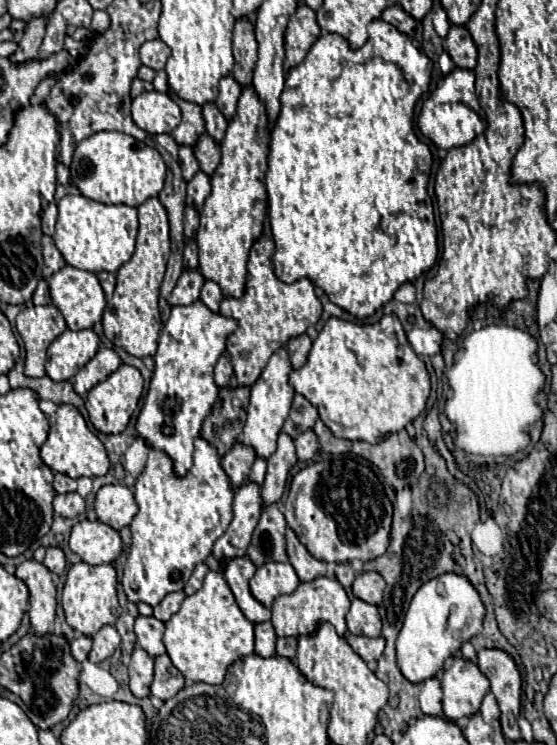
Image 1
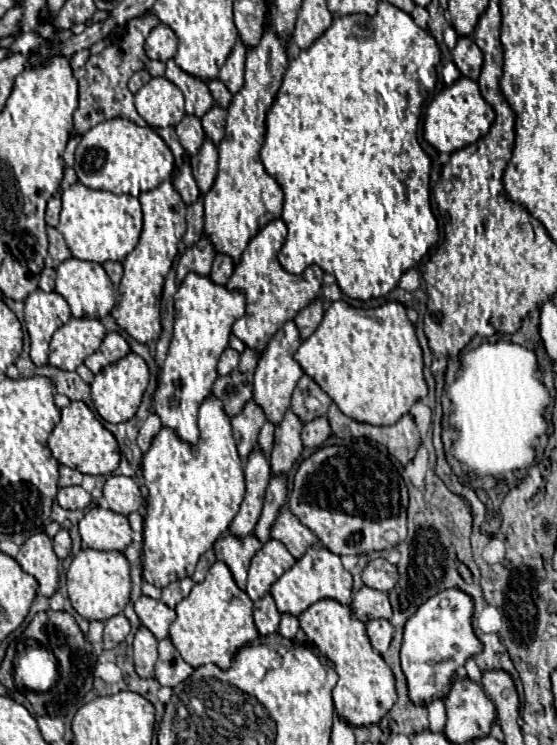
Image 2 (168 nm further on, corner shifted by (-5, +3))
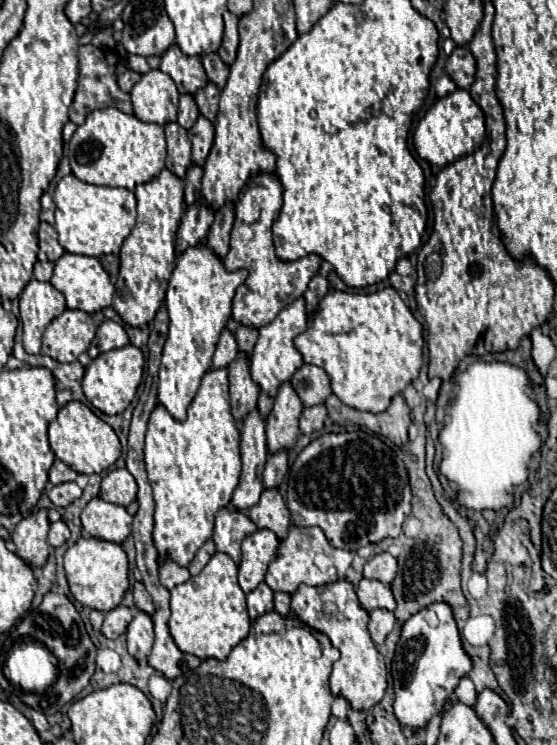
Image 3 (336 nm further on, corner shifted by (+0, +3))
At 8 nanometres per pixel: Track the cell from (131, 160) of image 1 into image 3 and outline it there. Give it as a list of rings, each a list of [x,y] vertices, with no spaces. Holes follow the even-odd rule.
[[[105,107],[97,109],[87,115],[85,123],[77,127],[69,141],[69,163],[71,171],[77,179],[93,185],[109,185],[109,187],[125,187],[125,189],[135,189],[137,183],[147,183],[153,179],[163,167],[165,167],[165,133],[163,127],[157,123],[145,123],[139,121],[135,115],[127,115],[119,111],[117,107]]]

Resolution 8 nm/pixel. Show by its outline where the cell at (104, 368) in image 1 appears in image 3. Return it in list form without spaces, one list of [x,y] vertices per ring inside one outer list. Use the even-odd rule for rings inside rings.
[[[105,319],[99,325],[97,335],[91,341],[87,353],[89,353],[91,359],[95,359],[99,353],[105,353],[105,351],[111,351],[111,349],[117,349],[117,347],[125,347],[127,343],[129,343],[129,339],[127,339],[123,325],[111,321],[111,319]]]

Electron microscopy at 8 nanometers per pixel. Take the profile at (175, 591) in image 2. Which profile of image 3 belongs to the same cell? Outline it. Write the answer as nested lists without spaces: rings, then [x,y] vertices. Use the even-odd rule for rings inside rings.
[[[165,559],[165,561],[159,561],[159,563],[163,563],[159,567],[159,579],[167,589],[173,589],[175,585],[181,585],[189,579],[189,571],[185,567],[179,567],[175,561]]]

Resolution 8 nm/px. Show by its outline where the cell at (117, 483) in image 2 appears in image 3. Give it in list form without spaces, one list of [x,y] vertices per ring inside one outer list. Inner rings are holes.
[[[125,467],[109,471],[101,481],[99,497],[109,503],[117,503],[117,505],[127,507],[135,499],[135,495],[137,495],[137,483]]]

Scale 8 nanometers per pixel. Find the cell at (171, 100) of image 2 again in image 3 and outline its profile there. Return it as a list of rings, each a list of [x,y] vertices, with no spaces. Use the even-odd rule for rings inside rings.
[[[159,69],[143,73],[131,91],[133,113],[147,123],[165,125],[177,119],[179,91],[169,75]]]

